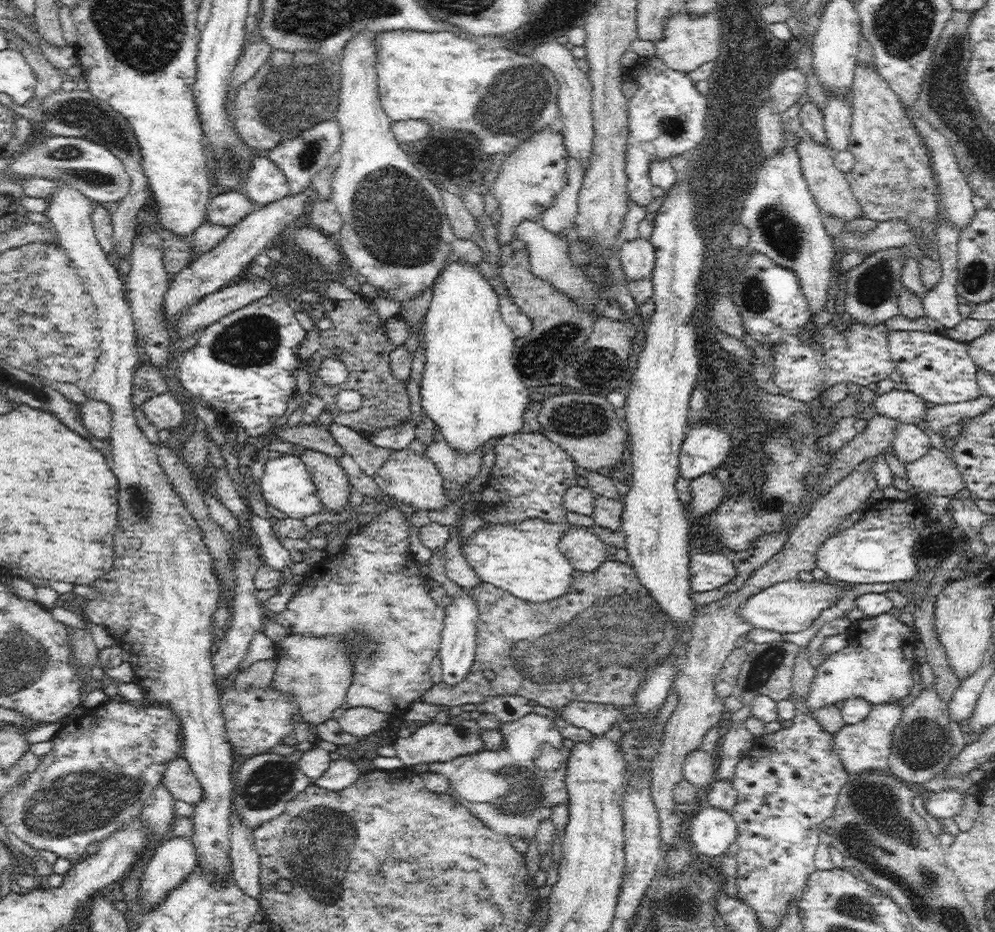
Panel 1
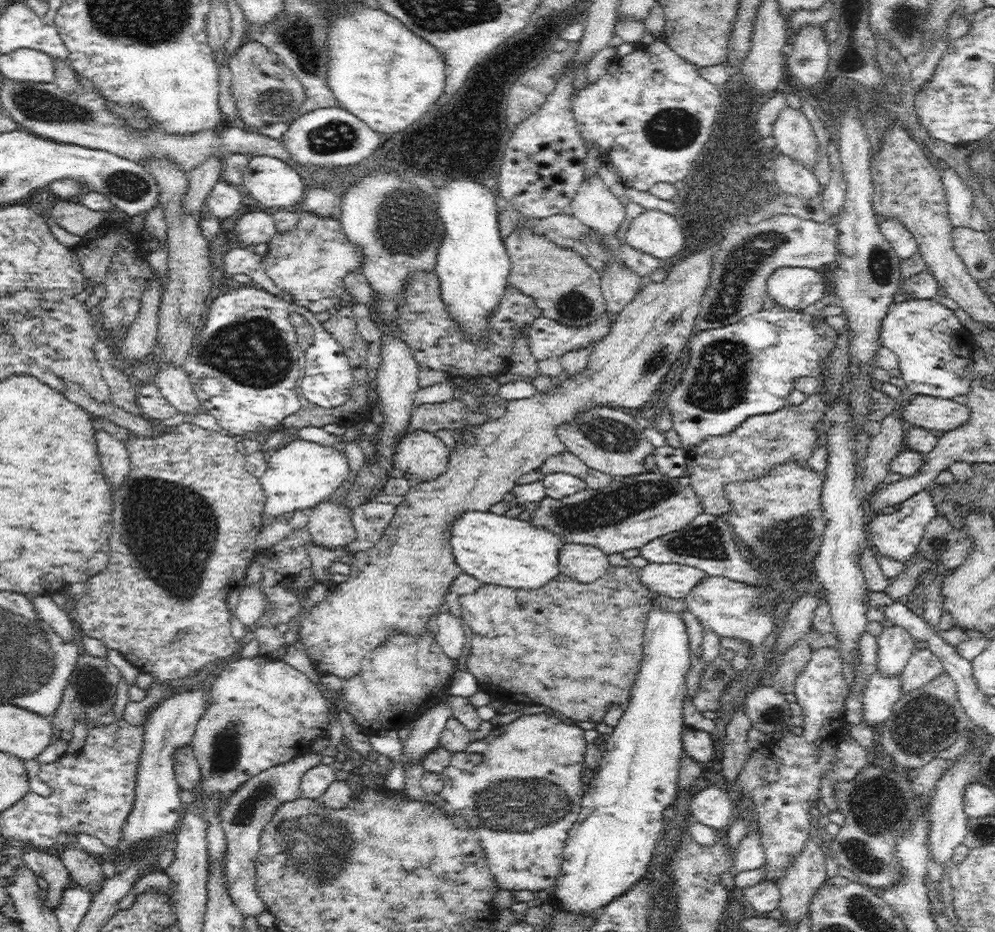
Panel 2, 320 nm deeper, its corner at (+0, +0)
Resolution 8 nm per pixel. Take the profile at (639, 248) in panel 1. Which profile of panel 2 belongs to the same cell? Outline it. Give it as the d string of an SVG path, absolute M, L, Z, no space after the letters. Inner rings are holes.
M656 209L631 219L623 231L624 242L660 260L673 257L684 246L684 233L674 215Z

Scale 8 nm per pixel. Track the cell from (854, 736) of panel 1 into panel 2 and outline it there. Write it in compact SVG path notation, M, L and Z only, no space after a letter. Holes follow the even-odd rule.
M930 649L915 650L901 673L900 694L922 688L944 672L940 659Z

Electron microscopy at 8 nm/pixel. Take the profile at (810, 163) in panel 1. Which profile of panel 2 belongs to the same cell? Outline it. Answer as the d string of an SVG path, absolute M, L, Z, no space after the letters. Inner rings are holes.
M784 108L773 127L776 150L814 172L818 141L801 110Z

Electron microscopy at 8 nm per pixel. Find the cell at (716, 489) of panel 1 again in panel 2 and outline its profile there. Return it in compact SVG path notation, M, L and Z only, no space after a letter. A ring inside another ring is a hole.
M644 470L634 476L625 476L601 489L584 489L561 499L546 495L531 513L534 527L546 528L562 537L564 543L598 546L606 555L642 549L663 535L670 535L688 526L703 506L694 489L680 485L679 477L672 478L660 472Z

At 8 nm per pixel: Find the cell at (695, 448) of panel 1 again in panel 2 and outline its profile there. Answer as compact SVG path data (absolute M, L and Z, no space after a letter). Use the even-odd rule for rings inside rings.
M778 303L724 328L694 333L689 342L690 362L683 372L682 382L669 388L665 407L672 413L673 429L680 436L681 447L693 449L706 437L732 432L750 416L766 415L784 408L789 403L788 396L795 389L794 382L797 378L820 376L820 364L832 354L838 334L825 321L819 324L814 315Z

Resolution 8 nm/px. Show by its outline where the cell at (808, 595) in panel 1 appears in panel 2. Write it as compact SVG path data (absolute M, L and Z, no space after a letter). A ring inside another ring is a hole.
M706 575L706 580L700 580L696 588L685 597L687 610L694 614L701 622L704 630L714 631L719 636L742 639L757 646L764 642L764 638L770 634L774 628L774 611L772 606L776 604L778 594L771 588L758 588L758 585L746 585L736 581L729 580L725 576Z

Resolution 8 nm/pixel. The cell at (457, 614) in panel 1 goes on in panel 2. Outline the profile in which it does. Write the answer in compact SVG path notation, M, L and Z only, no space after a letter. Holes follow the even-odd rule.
M440 700L428 707L412 722L413 727L403 740L401 764L418 764L424 760L428 752L439 746L440 736L445 729L447 720L452 717L447 700Z

